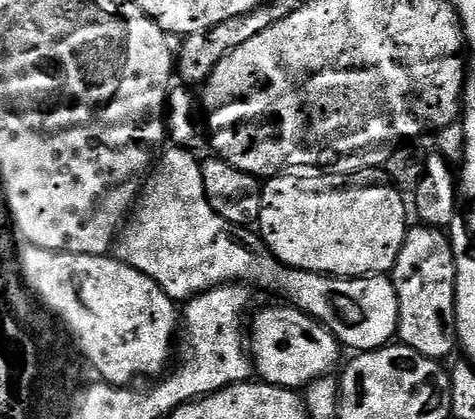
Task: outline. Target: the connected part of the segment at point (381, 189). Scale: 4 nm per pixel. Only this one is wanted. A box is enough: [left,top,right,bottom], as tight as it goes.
[259,173,407,279]

